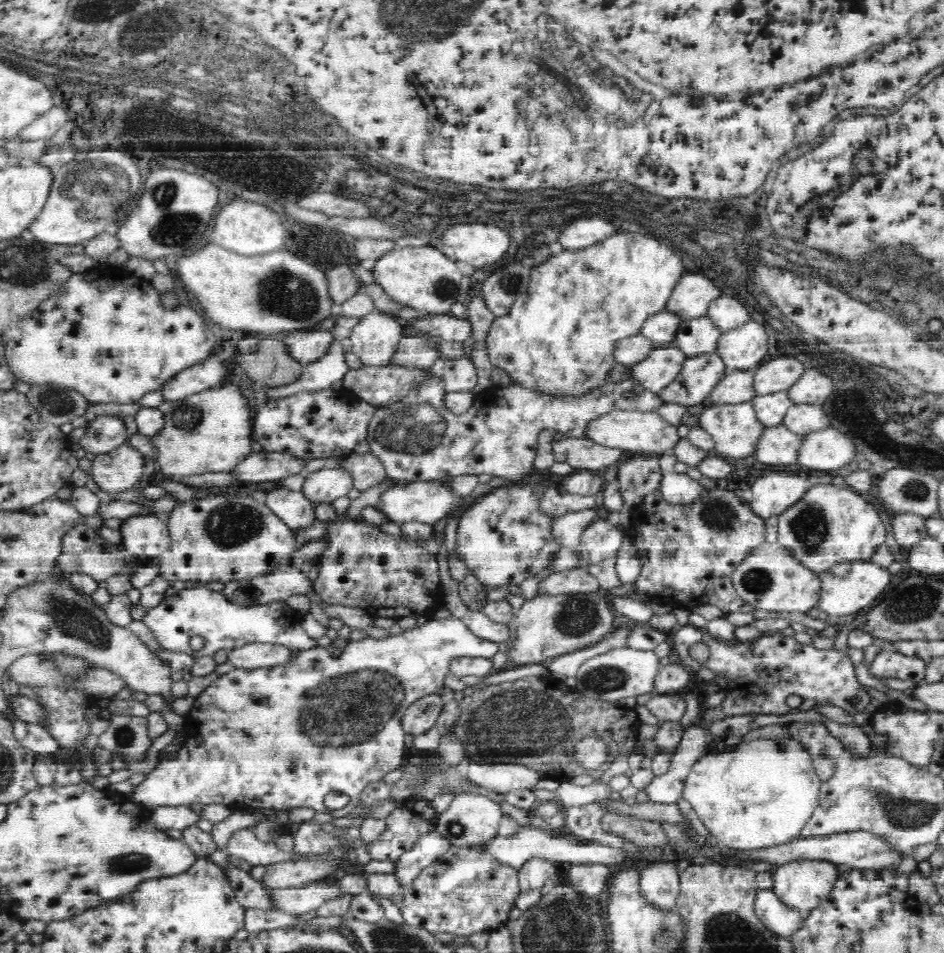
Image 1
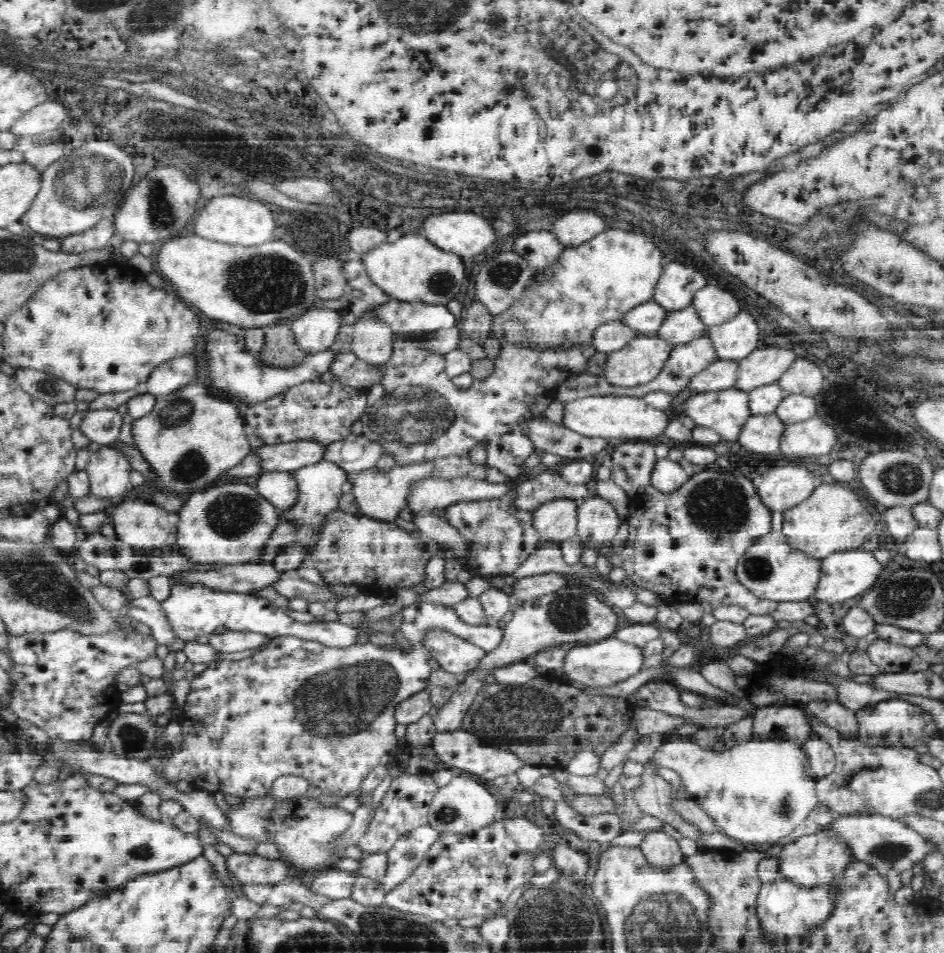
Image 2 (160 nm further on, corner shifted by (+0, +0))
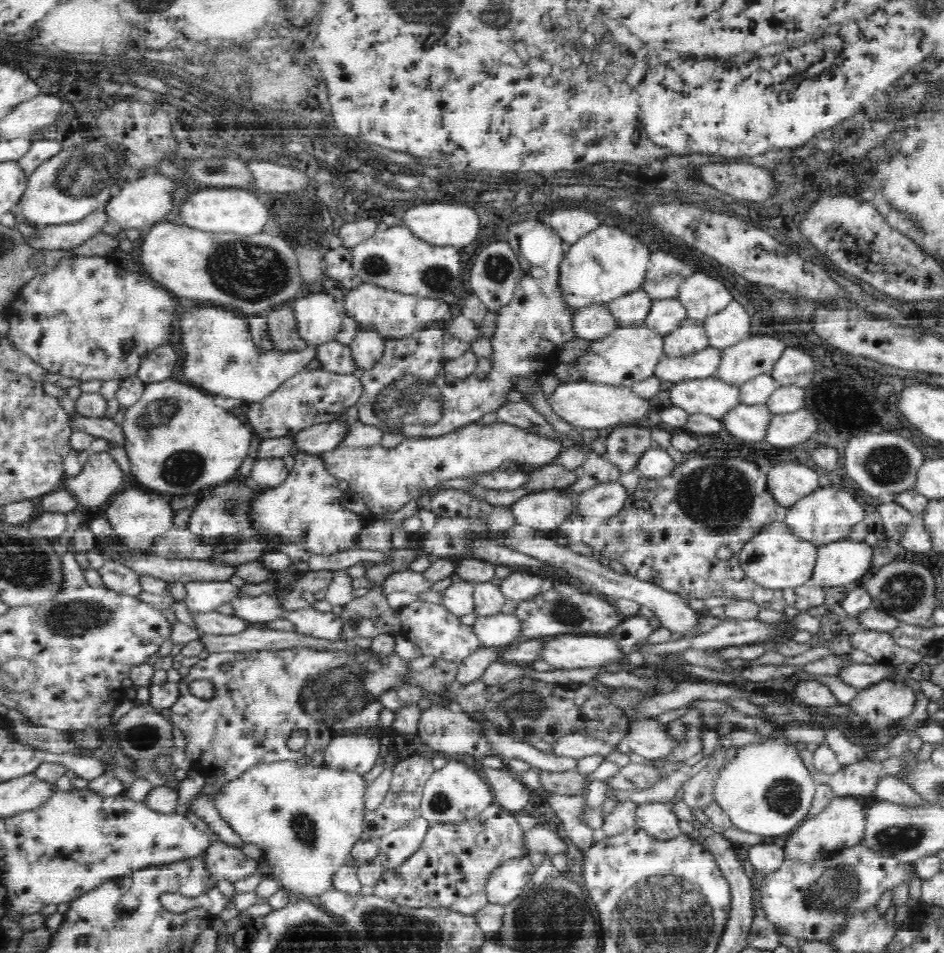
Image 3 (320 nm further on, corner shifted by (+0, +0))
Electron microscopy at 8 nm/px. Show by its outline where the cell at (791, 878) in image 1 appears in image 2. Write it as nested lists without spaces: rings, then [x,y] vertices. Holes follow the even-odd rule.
[[[820,831],[813,835],[803,835],[793,843],[786,845],[779,856],[780,878],[802,889],[817,889],[830,887],[852,862],[848,849],[832,839],[826,838],[826,833]]]

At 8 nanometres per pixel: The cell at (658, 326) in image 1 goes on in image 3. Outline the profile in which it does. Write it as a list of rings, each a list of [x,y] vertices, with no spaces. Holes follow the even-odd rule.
[[[642,290],[615,300],[607,309],[618,319],[619,326],[642,327],[651,313],[653,302],[653,298]]]

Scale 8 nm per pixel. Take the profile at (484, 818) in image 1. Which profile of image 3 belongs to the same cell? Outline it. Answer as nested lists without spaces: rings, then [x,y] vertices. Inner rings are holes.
[[[450,759],[442,770],[435,771],[425,786],[420,813],[430,825],[462,824],[464,821],[477,819],[486,808],[496,804],[495,796],[492,795],[494,789],[488,787],[486,782],[464,762],[454,759]]]

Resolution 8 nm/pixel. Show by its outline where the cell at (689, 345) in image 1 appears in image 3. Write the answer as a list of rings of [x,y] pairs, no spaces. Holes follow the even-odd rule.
[[[679,299],[654,301],[651,313],[644,326],[658,332],[663,337],[669,335],[689,320],[688,309]]]

